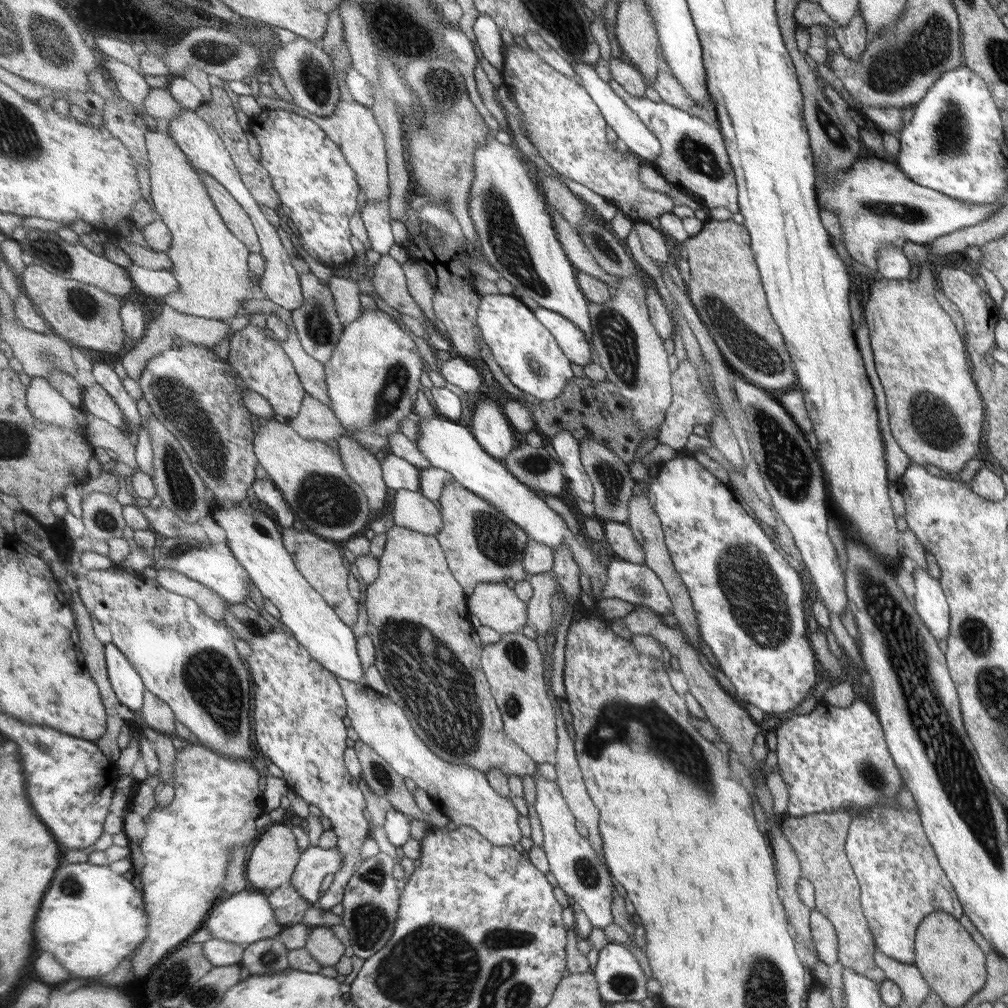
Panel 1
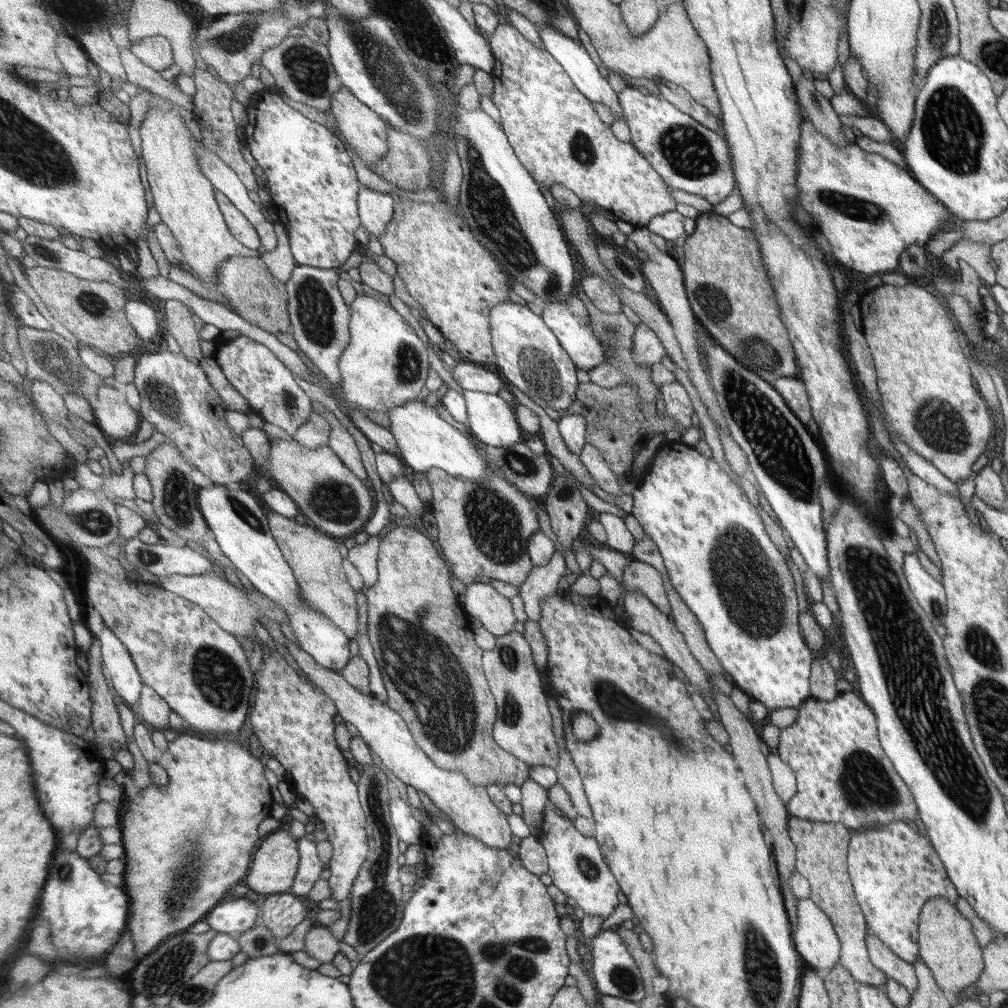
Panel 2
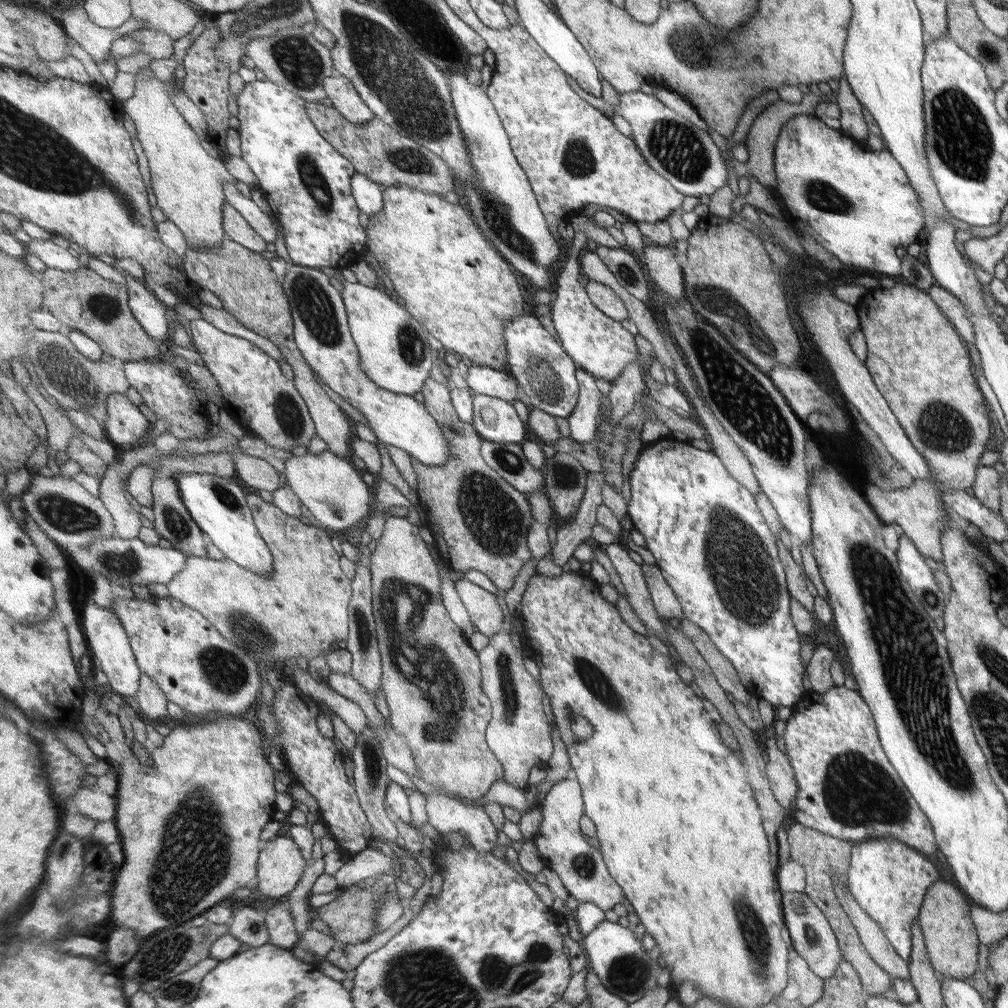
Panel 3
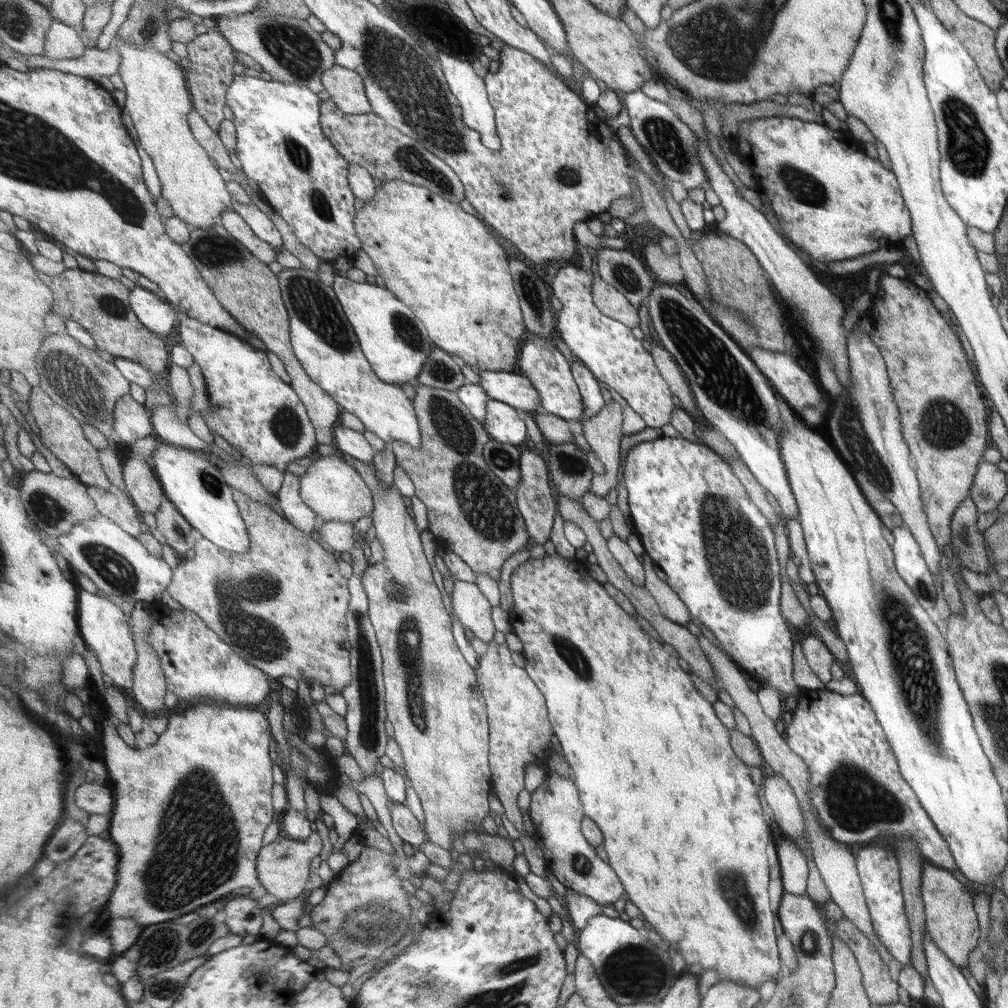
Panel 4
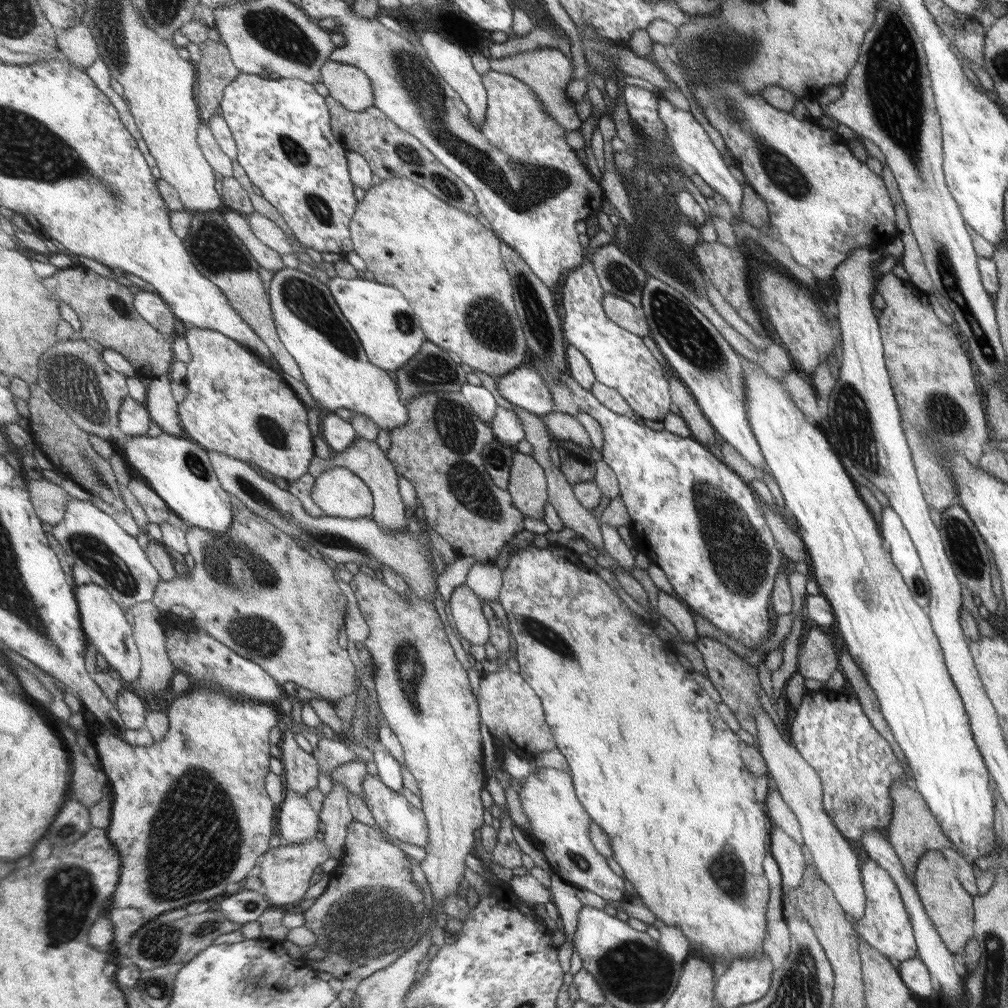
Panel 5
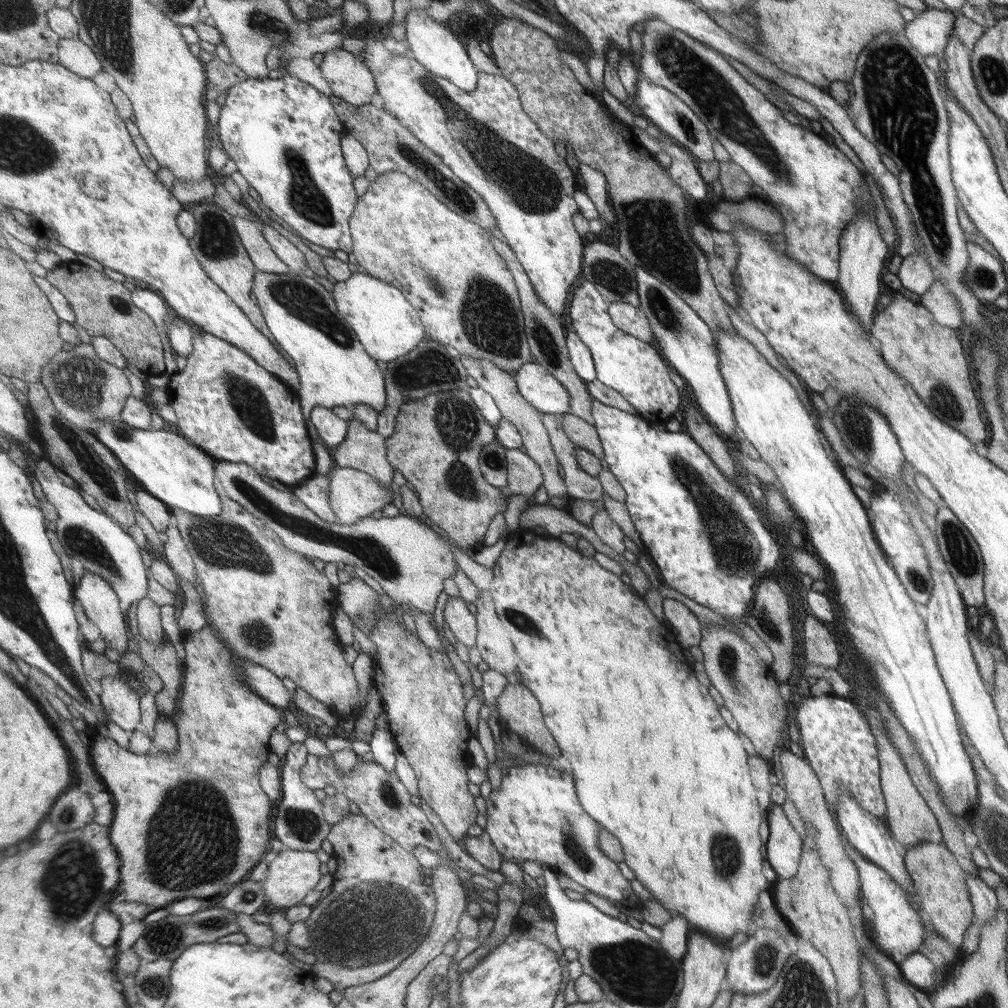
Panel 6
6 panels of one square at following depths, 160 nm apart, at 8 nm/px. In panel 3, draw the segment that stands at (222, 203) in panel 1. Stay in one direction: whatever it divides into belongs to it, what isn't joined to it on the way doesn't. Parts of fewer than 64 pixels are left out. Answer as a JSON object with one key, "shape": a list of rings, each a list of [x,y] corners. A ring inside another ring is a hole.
{"shape":[[[228,202],[224,206],[226,236],[253,252],[267,255],[267,242],[254,230],[248,220]]]}

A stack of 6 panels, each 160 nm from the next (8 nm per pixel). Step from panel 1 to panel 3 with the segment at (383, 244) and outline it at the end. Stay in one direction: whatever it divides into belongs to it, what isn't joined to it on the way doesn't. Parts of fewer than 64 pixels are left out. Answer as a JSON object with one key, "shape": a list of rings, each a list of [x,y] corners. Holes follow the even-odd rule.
{"shape":[[[357,173],[353,175],[352,191],[355,200],[358,201],[360,210],[372,217],[384,207],[383,186],[367,175]]]}

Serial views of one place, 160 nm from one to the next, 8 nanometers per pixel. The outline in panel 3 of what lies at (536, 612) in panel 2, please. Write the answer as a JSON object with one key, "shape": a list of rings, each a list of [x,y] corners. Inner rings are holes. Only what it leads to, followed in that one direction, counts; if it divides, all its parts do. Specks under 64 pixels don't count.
{"shape":[[[604,470],[601,472],[588,471],[588,483],[586,486],[586,493],[579,507],[579,510],[574,514],[571,521],[563,524],[558,524],[558,534],[556,544],[553,547],[553,562],[560,568],[566,562],[569,562],[573,558],[573,552],[583,544],[587,542],[589,538],[593,536],[594,528],[598,525],[598,508],[604,504],[603,487],[606,484],[607,473]]]}

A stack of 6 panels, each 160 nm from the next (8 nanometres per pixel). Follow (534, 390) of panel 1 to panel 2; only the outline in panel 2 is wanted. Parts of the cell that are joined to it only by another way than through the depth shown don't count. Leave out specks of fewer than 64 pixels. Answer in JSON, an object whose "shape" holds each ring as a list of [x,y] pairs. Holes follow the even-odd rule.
{"shape":[[[502,302],[492,310],[491,330],[501,375],[539,406],[558,412],[567,410],[578,398],[578,366],[563,348],[558,336],[542,316],[515,302]]]}

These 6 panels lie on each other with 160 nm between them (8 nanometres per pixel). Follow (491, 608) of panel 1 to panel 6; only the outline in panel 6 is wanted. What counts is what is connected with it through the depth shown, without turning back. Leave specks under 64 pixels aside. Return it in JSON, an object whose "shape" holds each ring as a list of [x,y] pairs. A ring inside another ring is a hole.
{"shape":[[[449,598],[444,608],[445,628],[459,643],[469,650],[478,644],[478,620],[469,612],[467,602],[461,598]]]}

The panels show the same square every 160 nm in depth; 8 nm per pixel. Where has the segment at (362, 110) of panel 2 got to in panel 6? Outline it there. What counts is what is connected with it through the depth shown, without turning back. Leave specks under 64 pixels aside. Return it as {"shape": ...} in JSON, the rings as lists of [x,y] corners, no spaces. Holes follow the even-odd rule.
{"shape":[[[343,47],[326,52],[320,65],[334,96],[353,104],[370,104],[378,94],[377,81],[368,64],[360,55]]]}

